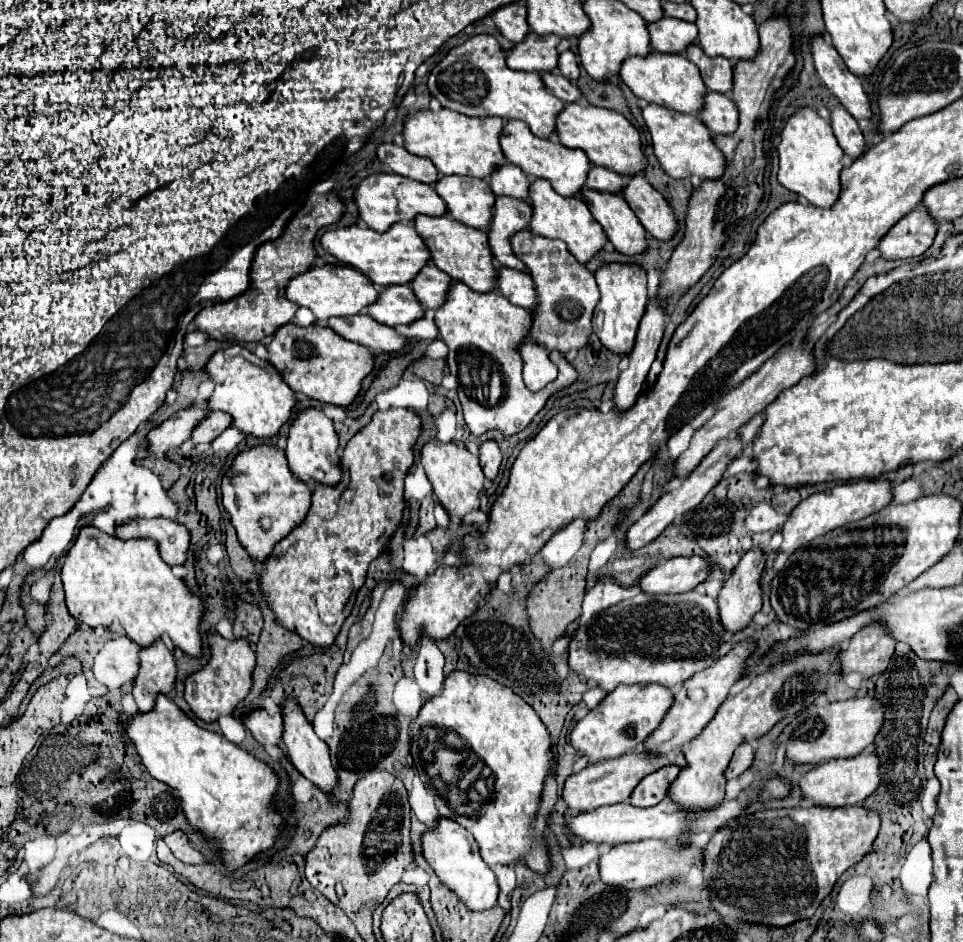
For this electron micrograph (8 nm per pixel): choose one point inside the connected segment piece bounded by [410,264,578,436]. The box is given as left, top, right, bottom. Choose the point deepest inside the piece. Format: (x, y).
(484, 332)

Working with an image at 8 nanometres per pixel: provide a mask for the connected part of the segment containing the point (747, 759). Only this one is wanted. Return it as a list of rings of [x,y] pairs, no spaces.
[[[740,744],[738,750],[734,752],[734,756],[732,756],[732,762],[724,770],[724,778],[726,780],[738,778],[744,770],[748,770],[752,766],[752,760],[754,760],[754,752],[752,752],[750,744]]]

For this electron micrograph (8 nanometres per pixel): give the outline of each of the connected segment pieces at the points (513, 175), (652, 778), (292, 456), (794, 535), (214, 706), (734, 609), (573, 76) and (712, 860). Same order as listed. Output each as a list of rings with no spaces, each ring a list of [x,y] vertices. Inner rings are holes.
[[[514,164],[500,166],[490,178],[490,186],[496,196],[510,196],[528,202],[530,178]]]
[[[664,766],[656,772],[648,774],[646,778],[642,778],[630,796],[630,804],[638,806],[638,808],[656,806],[658,802],[662,802],[666,798],[668,786],[676,780],[678,772],[680,772],[678,766]]]
[[[308,408],[296,416],[290,424],[290,436],[288,436],[288,466],[294,474],[294,478],[308,482],[318,482],[326,486],[336,486],[342,482],[342,468],[340,468],[340,456],[338,456],[338,436],[334,432],[332,420],[322,410]]]
[[[878,478],[878,480],[860,480],[860,482],[850,482],[850,484],[840,484],[834,486],[826,492],[818,492],[808,496],[806,500],[802,500],[794,512],[790,514],[790,518],[786,520],[784,528],[782,528],[782,552],[792,554],[796,552],[800,546],[812,542],[818,536],[828,534],[834,528],[840,528],[848,522],[856,522],[862,520],[878,510],[882,510],[884,506],[888,506],[892,502],[892,484],[890,480]]]
[[[236,640],[236,642],[226,642],[224,648],[216,650],[212,654],[212,664],[206,670],[200,670],[192,674],[186,680],[186,692],[184,698],[192,712],[204,720],[206,724],[216,722],[224,714],[232,714],[248,696],[252,688],[252,670],[256,666],[256,654],[252,652],[250,644],[246,640]]]
[[[752,546],[740,560],[740,564],[736,566],[734,574],[730,576],[730,580],[726,580],[722,592],[718,594],[718,606],[720,606],[720,620],[722,626],[728,632],[740,632],[742,628],[746,628],[752,620],[752,616],[756,612],[760,612],[762,608],[762,588],[760,588],[760,580],[762,580],[762,572],[766,566],[766,556],[762,552],[760,546]]]
[[[568,50],[568,52],[562,52],[562,54],[560,54],[558,72],[560,72],[562,76],[566,76],[570,82],[576,82],[576,80],[578,80],[578,76],[580,76],[580,64],[578,64],[574,52]]]
[[[802,806],[782,810],[762,810],[744,814],[718,830],[704,848],[704,878],[710,890],[712,906],[728,920],[740,918],[768,926],[788,926],[802,918],[812,918],[820,902],[832,892],[838,878],[856,866],[866,854],[880,830],[880,814],[864,806]]]

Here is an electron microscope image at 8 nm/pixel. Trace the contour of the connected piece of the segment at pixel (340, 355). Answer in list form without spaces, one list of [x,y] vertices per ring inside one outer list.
[[[296,324],[282,326],[266,348],[270,352],[270,362],[278,368],[294,392],[302,392],[308,398],[342,408],[348,408],[356,400],[362,380],[374,370],[374,354],[368,348],[342,338],[326,324],[316,324],[310,328]]]

